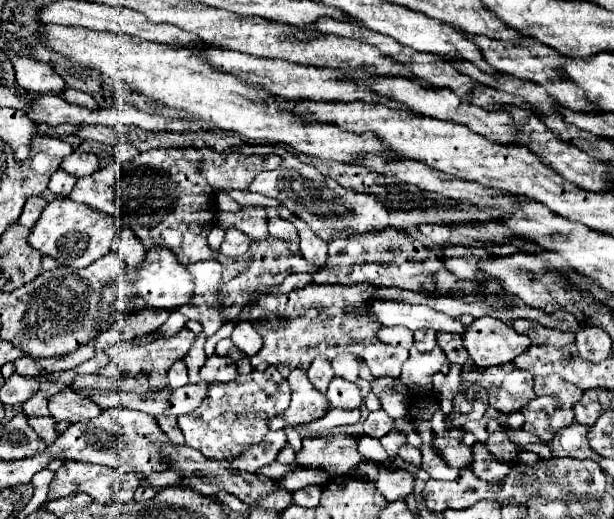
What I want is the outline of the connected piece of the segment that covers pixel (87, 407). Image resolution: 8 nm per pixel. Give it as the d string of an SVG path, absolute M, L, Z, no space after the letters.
M64 388L58 394L50 396L48 398L48 408L50 408L50 416L56 422L66 420L68 424L92 420L92 418L96 418L102 412L94 402L80 398L70 388Z

